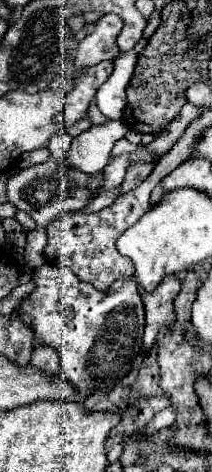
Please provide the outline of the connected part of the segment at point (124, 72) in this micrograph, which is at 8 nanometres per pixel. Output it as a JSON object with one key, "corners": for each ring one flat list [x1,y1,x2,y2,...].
{"corners":[[133,51,119,55,115,59,115,71,111,77,97,89,95,101,99,111,107,119,121,119,123,109,125,109,125,87,129,85,129,79,133,75,137,63,137,55]]}

